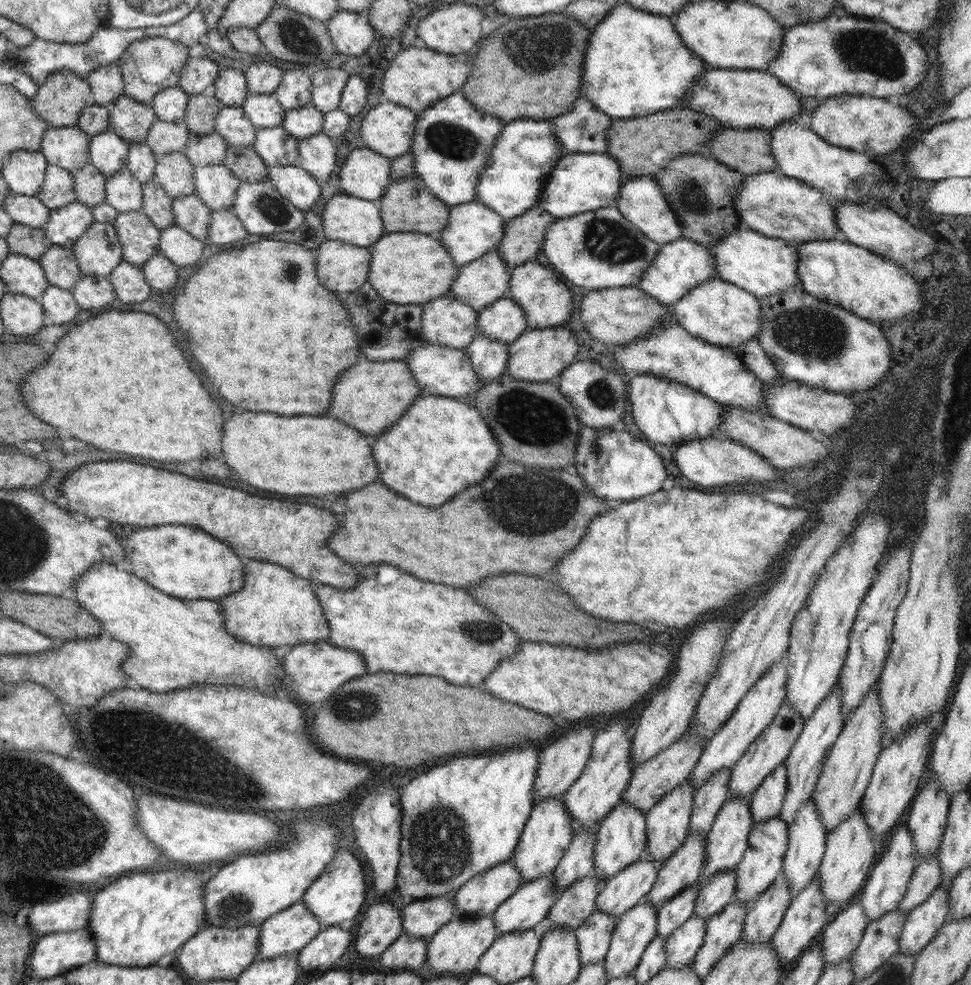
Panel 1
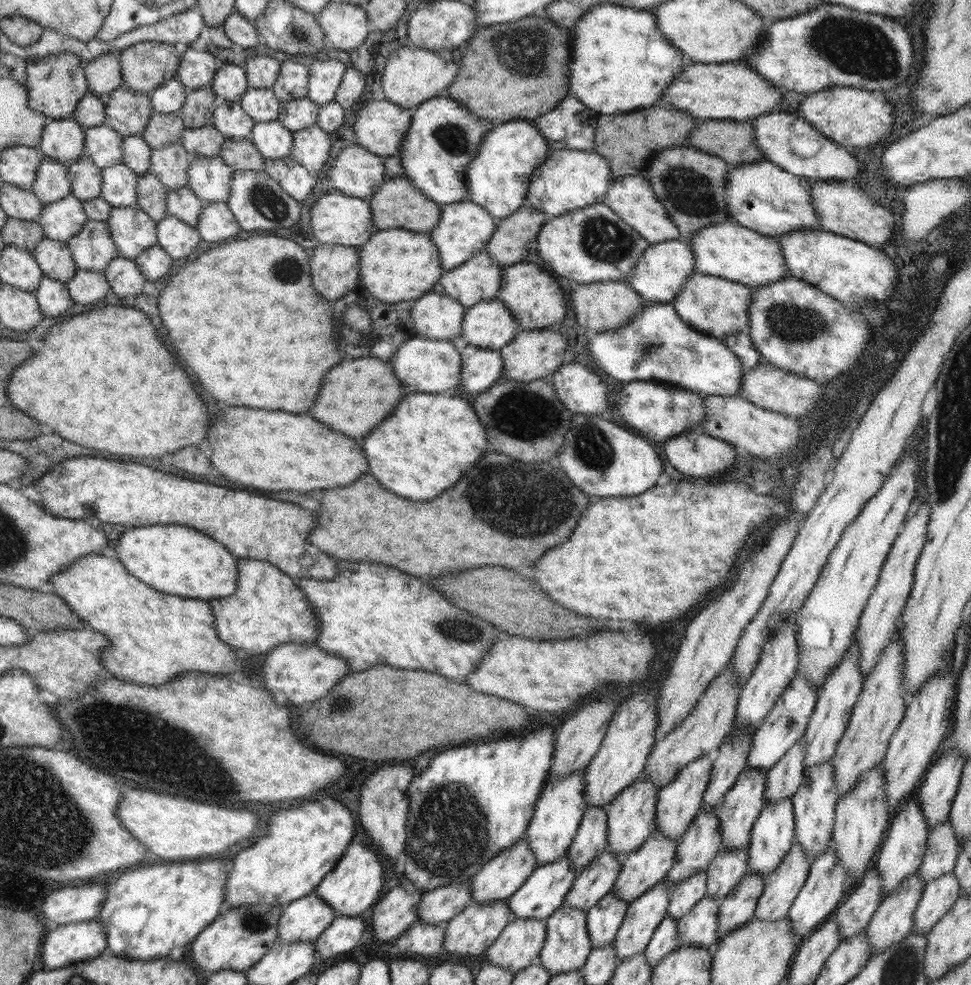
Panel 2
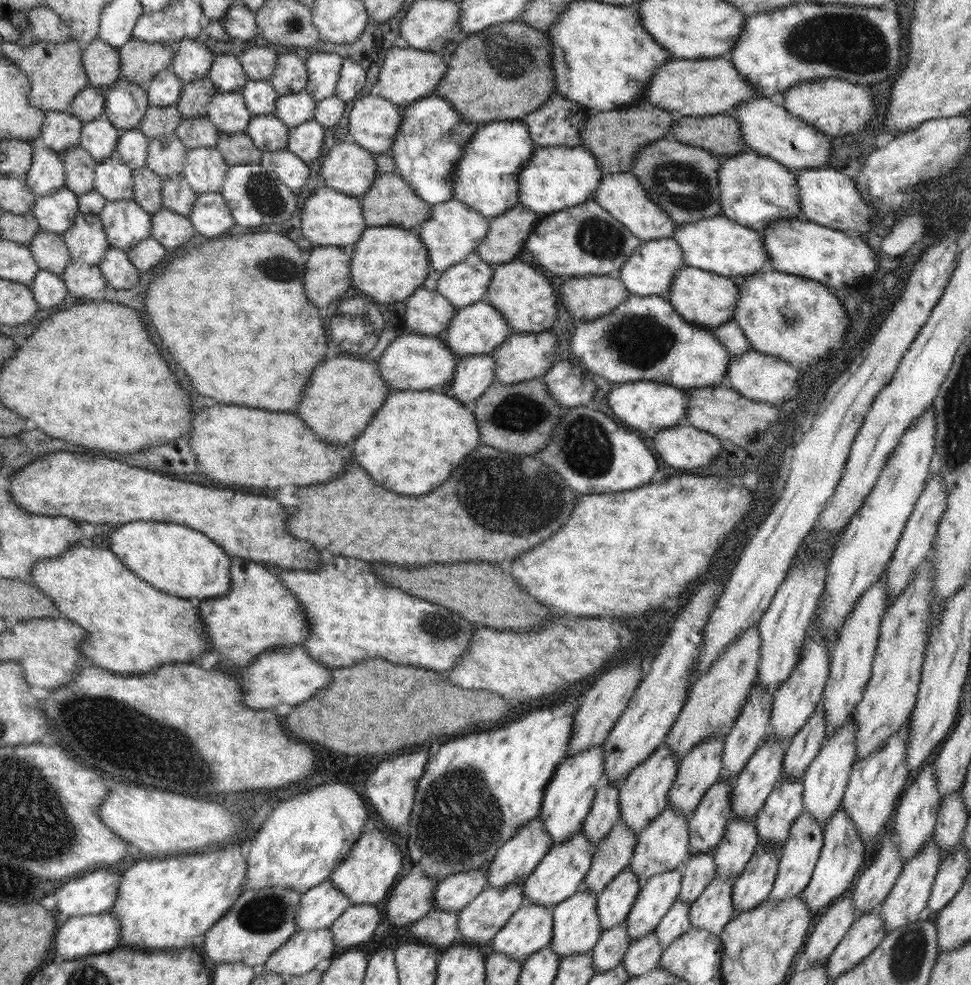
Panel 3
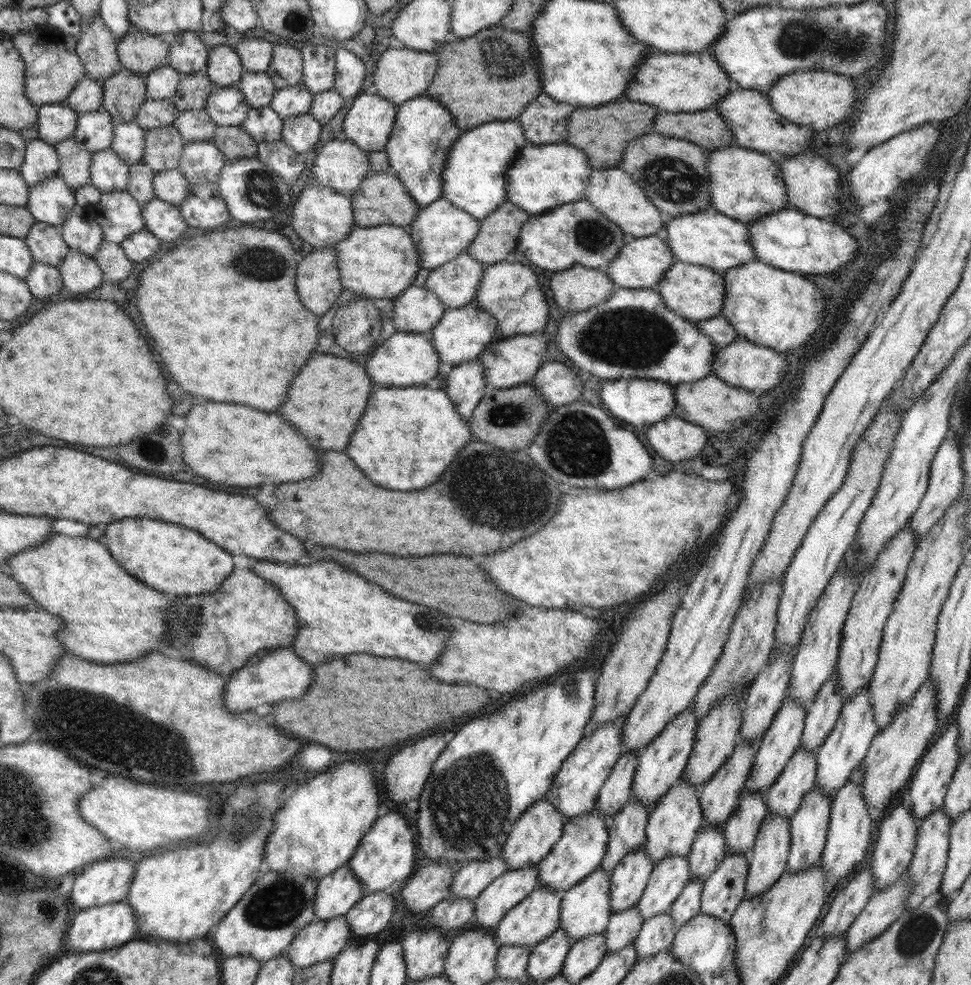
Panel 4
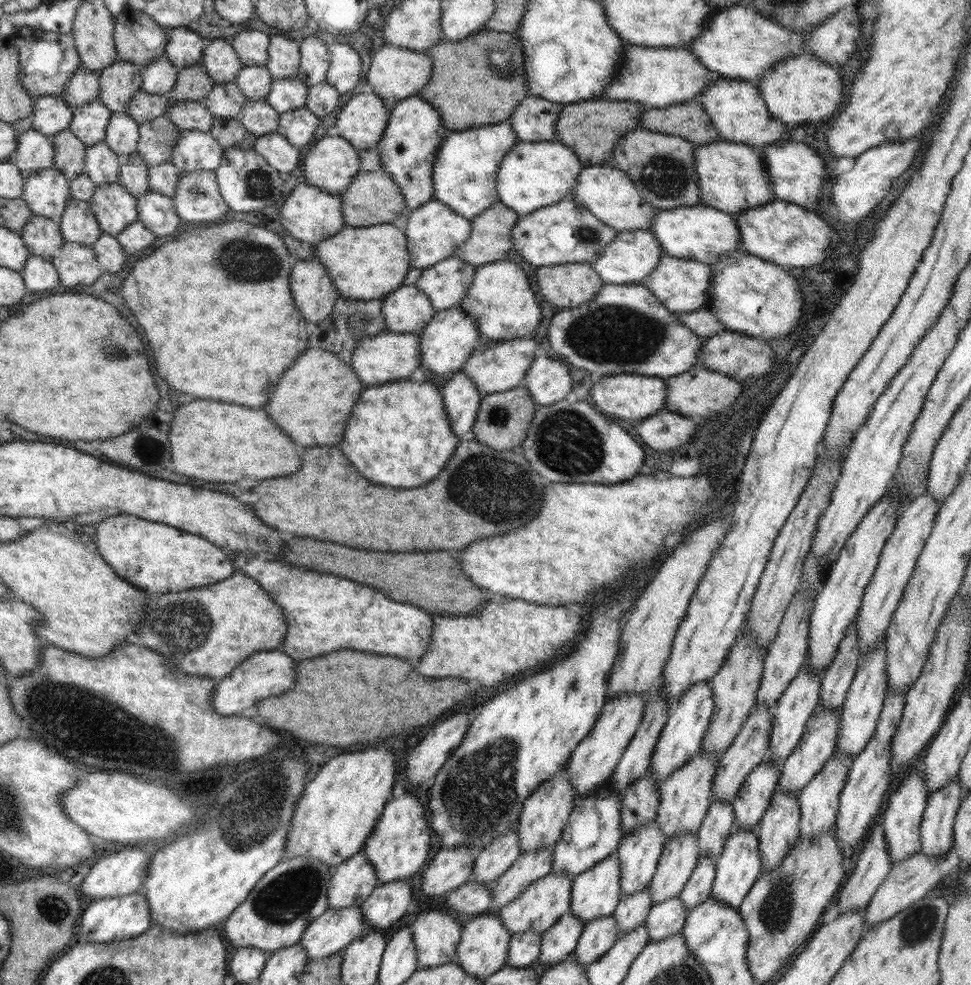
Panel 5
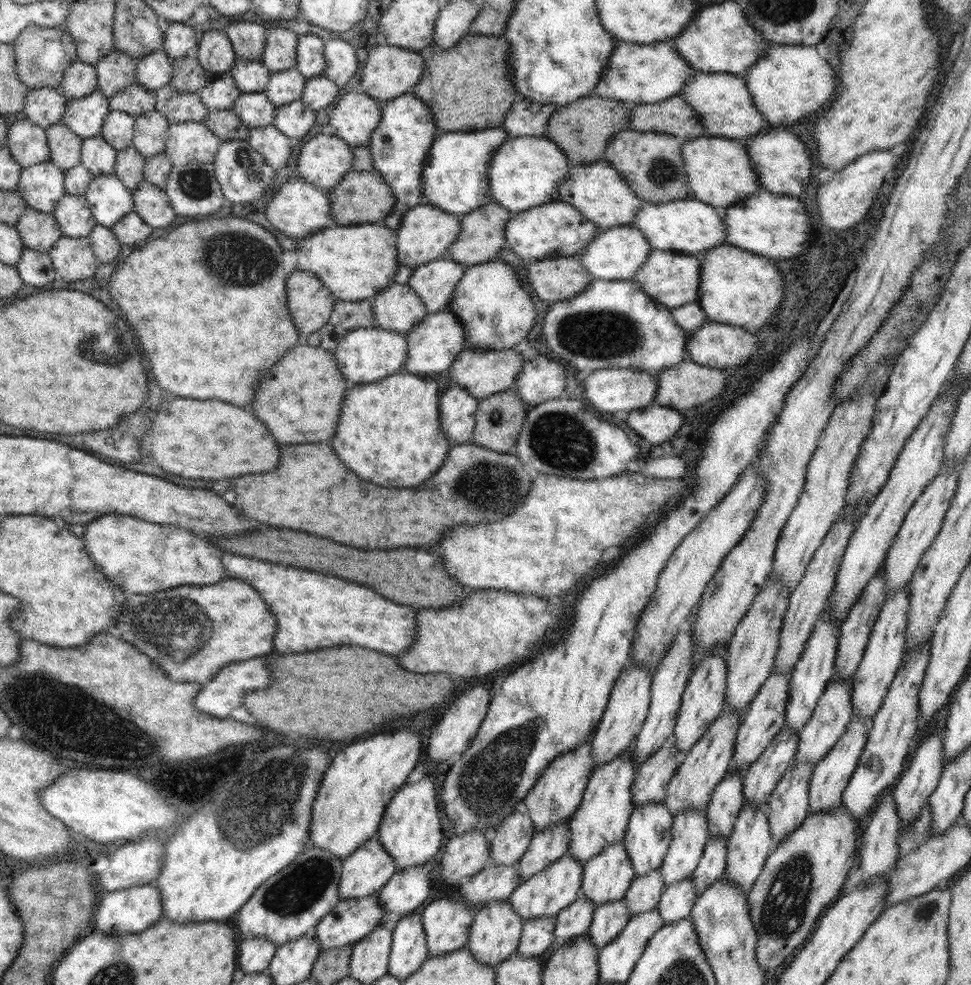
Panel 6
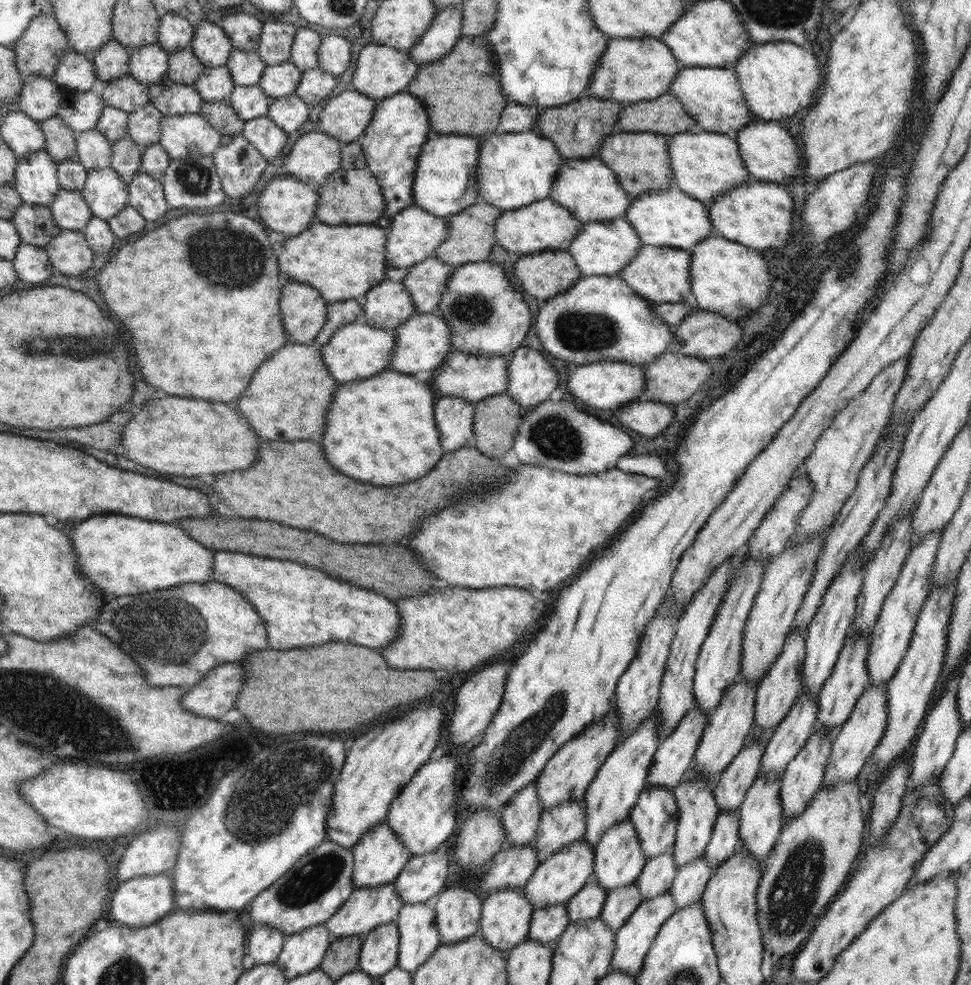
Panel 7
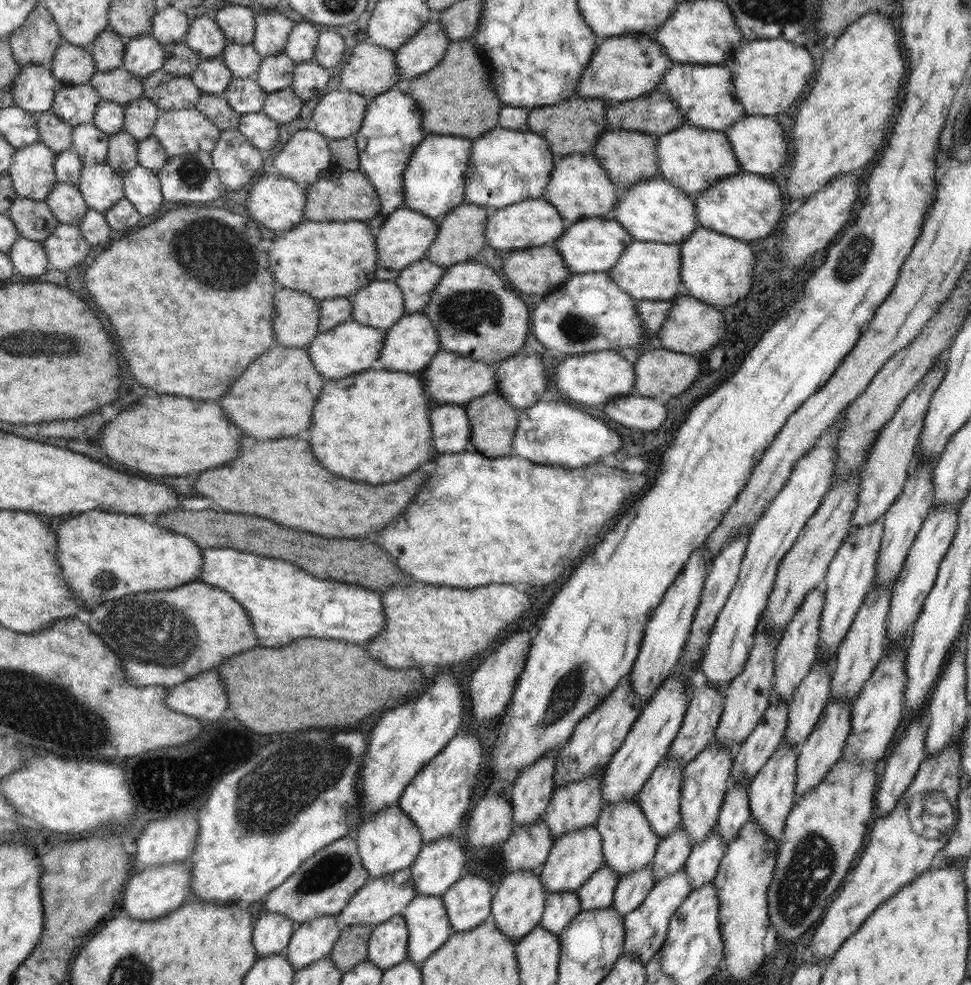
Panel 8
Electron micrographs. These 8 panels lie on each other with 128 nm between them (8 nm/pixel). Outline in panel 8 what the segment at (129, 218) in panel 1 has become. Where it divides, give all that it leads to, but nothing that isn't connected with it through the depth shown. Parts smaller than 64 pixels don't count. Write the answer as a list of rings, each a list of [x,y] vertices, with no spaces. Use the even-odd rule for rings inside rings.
[[[107,163],[83,166],[77,187],[87,207],[102,213],[125,196],[122,176]]]

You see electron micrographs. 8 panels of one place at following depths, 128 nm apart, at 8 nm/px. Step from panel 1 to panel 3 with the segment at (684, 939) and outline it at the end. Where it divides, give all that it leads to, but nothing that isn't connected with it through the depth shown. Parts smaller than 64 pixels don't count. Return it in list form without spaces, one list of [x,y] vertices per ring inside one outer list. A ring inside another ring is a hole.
[[[716,876],[702,894],[689,904],[691,929],[707,930],[716,936],[721,934],[735,916],[731,895],[732,882],[735,878],[736,876]]]

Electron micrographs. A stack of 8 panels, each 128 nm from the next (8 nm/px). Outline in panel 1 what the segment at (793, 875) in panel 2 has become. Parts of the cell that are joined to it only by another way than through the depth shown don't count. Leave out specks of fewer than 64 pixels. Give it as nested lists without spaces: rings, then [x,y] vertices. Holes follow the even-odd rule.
[[[780,874],[768,890],[747,903],[748,914],[744,916],[744,929],[742,929],[741,938],[747,940],[747,942],[767,942],[767,940],[771,940],[776,929],[780,927],[791,900],[789,886],[783,875]]]

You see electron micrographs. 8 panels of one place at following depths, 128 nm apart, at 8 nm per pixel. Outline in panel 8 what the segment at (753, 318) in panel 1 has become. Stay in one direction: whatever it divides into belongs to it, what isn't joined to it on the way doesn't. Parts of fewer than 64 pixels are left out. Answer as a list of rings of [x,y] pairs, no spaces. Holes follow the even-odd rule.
[[[633,239],[620,255],[620,260],[608,270],[608,274],[635,301],[674,301],[681,294],[686,293],[681,279],[680,267],[680,245],[642,242]]]

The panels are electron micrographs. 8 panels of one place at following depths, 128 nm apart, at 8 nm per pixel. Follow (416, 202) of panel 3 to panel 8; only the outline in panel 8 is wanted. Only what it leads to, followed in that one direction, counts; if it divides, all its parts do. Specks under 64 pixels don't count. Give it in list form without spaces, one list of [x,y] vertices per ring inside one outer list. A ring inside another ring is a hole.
[[[331,165],[320,173],[314,184],[309,185],[306,193],[305,218],[316,222],[356,220],[366,223],[380,210],[379,196],[360,168],[348,170]]]

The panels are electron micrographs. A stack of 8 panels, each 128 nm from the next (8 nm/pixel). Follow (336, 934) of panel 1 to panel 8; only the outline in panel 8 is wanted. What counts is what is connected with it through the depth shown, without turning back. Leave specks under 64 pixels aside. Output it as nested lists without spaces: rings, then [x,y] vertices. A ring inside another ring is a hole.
[[[453,835],[424,844],[416,860],[409,866],[417,895],[443,895],[462,874],[469,855]]]

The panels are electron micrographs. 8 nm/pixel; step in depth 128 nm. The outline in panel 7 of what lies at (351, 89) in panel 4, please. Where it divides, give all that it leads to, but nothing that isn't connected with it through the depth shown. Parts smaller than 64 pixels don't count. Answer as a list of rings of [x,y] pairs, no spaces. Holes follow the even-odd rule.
[[[323,36],[318,51],[318,67],[340,77],[350,66],[350,42],[342,36]]]

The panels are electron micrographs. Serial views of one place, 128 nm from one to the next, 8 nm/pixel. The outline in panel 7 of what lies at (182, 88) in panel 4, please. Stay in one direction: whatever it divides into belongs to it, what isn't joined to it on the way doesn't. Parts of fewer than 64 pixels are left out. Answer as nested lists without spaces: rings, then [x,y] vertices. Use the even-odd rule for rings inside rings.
[[[190,47],[169,53],[168,64],[166,75],[176,84],[194,85],[203,74],[204,66]]]

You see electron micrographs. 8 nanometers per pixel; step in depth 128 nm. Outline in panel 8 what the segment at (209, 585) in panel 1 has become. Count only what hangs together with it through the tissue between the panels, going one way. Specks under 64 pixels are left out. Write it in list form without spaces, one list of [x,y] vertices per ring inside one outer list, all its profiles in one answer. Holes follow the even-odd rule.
[[[100,510],[84,512],[62,522],[56,536],[58,536],[57,561],[62,567],[64,580],[83,606],[86,606],[86,610],[92,610],[92,606],[104,600],[116,600],[120,596],[134,592],[174,589],[190,580],[199,579],[202,570],[202,549],[193,540],[180,533],[170,532],[151,519],[137,515],[100,512]]]

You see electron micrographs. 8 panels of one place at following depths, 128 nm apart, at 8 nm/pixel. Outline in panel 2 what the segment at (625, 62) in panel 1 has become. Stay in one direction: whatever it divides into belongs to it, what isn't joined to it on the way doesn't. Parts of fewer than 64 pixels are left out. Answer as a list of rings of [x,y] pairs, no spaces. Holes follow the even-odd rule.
[[[600,2],[588,10],[569,32],[572,48],[572,64],[568,64],[570,92],[584,106],[600,112],[599,115],[636,112],[660,104],[664,92],[688,61],[658,28],[653,12]]]

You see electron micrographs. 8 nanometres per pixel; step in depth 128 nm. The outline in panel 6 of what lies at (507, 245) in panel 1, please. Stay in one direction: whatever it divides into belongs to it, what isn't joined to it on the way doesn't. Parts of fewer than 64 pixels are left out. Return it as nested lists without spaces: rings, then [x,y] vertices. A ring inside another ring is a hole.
[[[494,200],[478,210],[463,215],[459,218],[461,229],[458,238],[448,249],[447,257],[466,267],[494,260],[496,256],[499,256],[503,247],[507,246],[505,224],[510,220],[511,215],[512,213],[507,208]]]

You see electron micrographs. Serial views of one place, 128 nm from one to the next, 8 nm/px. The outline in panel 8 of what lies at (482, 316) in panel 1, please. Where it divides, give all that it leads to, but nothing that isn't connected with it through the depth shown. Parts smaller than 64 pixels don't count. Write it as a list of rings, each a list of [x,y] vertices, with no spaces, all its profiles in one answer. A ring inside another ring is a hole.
[[[406,313],[396,325],[385,333],[384,344],[378,359],[378,367],[394,372],[413,373],[424,371],[441,349],[439,335],[432,321],[422,313]]]

